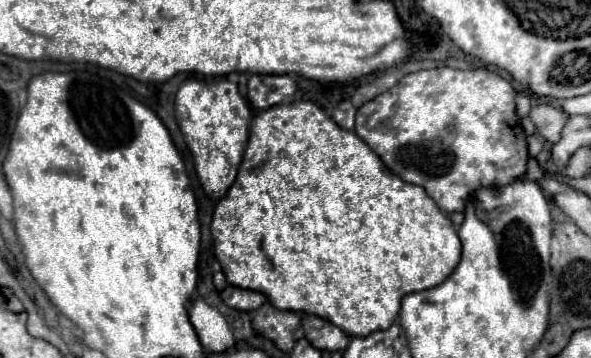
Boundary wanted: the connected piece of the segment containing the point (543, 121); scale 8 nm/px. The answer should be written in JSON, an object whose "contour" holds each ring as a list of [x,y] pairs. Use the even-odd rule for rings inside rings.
{"contour":[[[537,104],[537,106],[531,108],[529,118],[533,120],[539,134],[547,142],[557,142],[559,136],[561,136],[561,128],[567,120],[567,114],[559,108],[553,108],[551,104]]]}

